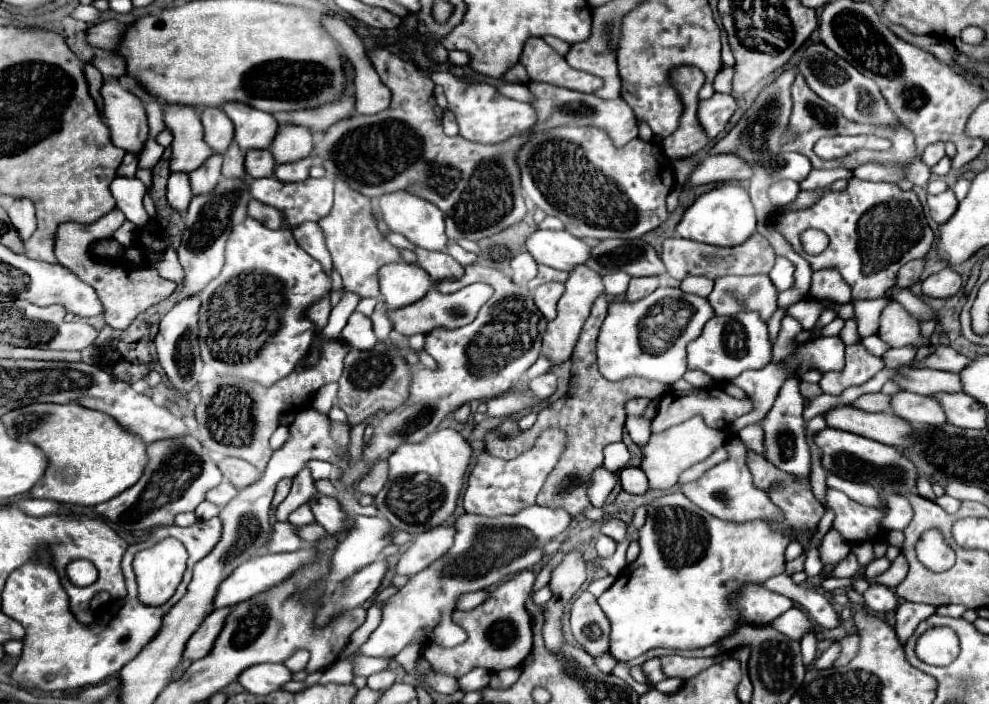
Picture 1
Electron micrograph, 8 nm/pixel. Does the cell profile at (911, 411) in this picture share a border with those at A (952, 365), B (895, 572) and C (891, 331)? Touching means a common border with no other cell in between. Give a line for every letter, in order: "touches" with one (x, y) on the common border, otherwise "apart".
A: apart
B: apart
C: apart

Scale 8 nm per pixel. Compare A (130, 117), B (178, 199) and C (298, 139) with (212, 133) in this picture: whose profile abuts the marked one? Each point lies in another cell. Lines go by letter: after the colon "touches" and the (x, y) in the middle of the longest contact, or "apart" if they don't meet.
A: apart
B: apart
C: apart

